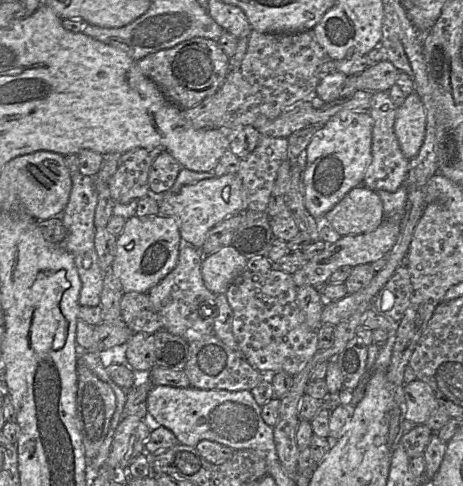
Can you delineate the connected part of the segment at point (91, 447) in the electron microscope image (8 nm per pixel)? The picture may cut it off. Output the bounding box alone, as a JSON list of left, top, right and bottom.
[77,360,116,465]

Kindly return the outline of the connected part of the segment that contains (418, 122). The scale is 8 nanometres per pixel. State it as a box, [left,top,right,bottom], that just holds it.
[394,92,426,160]

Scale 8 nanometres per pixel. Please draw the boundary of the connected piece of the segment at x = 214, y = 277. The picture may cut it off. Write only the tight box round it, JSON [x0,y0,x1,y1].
[202,245,247,295]

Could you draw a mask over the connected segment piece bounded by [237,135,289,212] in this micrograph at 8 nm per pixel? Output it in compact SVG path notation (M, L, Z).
M262 135L257 147L240 160L237 173L247 190L247 210L267 210L278 170L288 158L286 138Z

